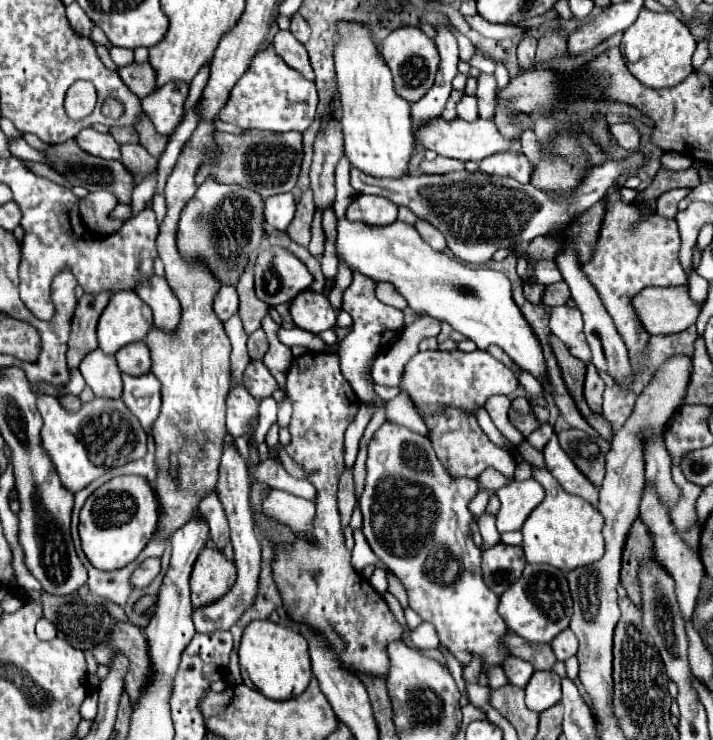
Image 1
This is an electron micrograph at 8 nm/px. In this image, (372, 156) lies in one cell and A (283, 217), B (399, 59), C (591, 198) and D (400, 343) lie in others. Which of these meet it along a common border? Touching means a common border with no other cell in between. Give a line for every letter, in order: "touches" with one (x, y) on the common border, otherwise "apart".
A: apart
B: touches (392, 77)
C: touches (377, 176)
D: apart

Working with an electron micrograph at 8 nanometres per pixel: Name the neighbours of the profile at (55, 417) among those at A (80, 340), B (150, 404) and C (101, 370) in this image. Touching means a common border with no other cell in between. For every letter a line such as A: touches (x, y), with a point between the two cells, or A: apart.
A: apart
B: touches (135, 415)
C: touches (107, 398)

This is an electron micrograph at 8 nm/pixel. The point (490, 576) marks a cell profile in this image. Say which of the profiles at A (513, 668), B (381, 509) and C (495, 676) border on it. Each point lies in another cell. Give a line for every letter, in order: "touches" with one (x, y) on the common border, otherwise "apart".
A: apart
B: touches (483, 578)
C: apart

